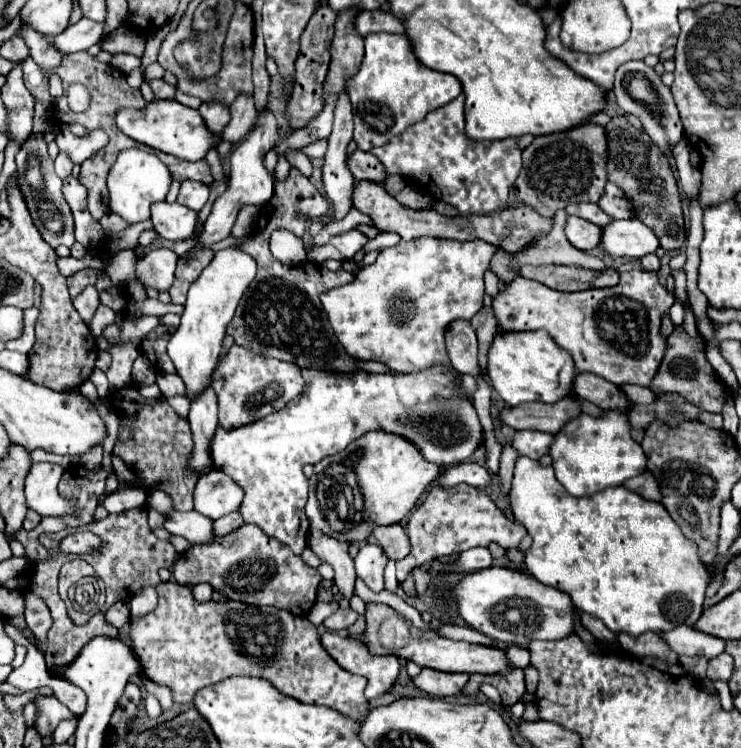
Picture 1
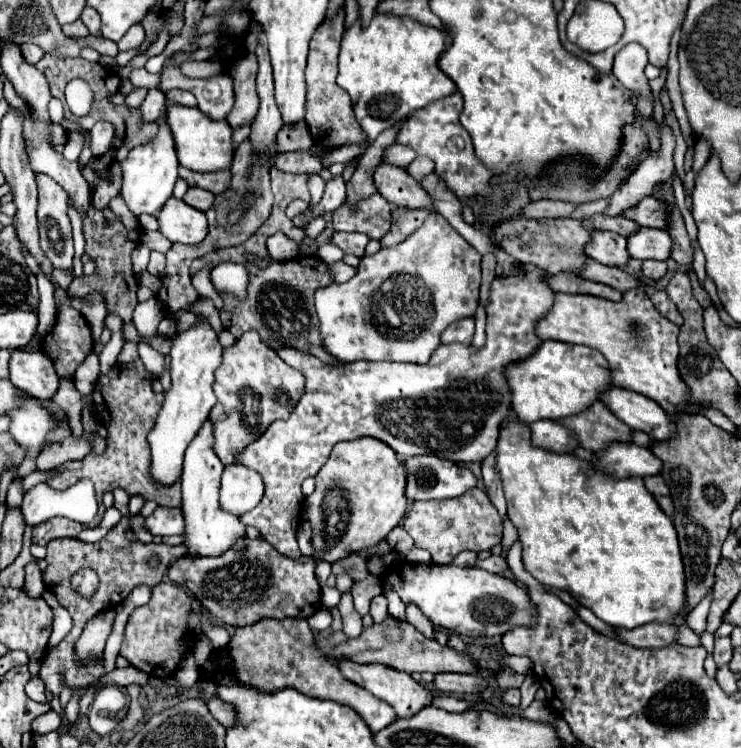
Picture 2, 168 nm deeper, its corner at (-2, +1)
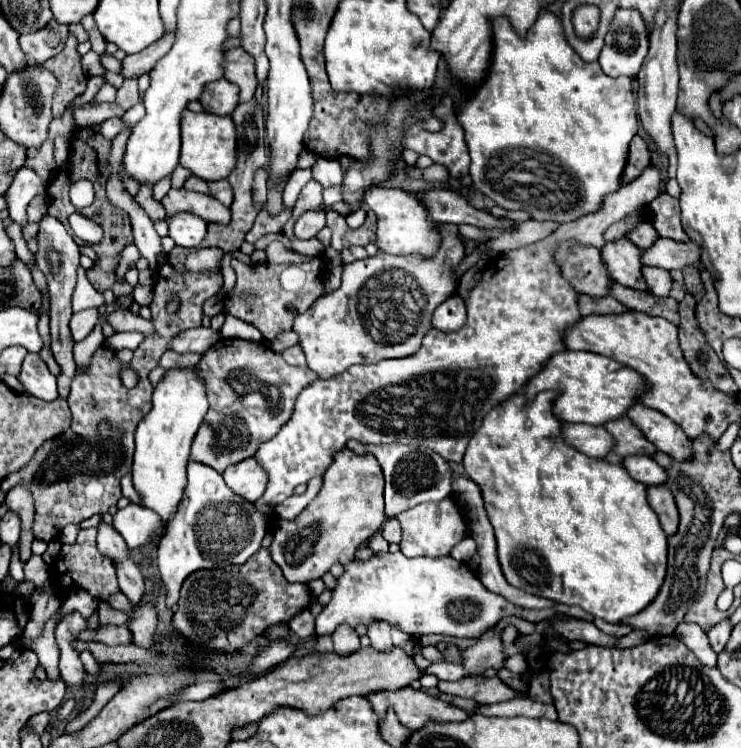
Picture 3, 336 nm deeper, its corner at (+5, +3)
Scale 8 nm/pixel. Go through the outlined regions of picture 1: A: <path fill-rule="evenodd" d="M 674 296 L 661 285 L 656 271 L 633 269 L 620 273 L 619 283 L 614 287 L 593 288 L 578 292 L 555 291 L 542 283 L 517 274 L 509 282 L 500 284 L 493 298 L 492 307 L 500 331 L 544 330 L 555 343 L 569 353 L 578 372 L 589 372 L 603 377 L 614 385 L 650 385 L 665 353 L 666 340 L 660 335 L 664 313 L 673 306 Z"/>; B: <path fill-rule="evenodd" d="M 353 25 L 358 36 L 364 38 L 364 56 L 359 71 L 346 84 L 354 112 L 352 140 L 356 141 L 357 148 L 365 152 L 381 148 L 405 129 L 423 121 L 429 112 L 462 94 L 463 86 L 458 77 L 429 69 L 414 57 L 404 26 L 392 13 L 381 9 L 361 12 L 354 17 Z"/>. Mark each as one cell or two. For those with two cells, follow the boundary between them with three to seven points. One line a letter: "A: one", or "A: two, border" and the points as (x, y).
A: one
B: two, border (403, 34), (380, 31), (368, 34), (364, 38)

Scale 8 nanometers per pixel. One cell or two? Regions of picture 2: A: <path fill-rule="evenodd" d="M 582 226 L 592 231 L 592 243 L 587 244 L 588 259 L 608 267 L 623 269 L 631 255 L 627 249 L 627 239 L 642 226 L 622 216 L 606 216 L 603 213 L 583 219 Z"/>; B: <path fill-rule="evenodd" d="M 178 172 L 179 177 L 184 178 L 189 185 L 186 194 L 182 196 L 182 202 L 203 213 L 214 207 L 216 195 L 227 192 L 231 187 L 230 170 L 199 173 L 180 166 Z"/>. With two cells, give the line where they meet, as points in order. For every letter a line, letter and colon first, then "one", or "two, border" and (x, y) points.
A: two, border (591, 230), (600, 228), (614, 231), (626, 239)
B: two, border (189, 187), (202, 187), (215, 195)

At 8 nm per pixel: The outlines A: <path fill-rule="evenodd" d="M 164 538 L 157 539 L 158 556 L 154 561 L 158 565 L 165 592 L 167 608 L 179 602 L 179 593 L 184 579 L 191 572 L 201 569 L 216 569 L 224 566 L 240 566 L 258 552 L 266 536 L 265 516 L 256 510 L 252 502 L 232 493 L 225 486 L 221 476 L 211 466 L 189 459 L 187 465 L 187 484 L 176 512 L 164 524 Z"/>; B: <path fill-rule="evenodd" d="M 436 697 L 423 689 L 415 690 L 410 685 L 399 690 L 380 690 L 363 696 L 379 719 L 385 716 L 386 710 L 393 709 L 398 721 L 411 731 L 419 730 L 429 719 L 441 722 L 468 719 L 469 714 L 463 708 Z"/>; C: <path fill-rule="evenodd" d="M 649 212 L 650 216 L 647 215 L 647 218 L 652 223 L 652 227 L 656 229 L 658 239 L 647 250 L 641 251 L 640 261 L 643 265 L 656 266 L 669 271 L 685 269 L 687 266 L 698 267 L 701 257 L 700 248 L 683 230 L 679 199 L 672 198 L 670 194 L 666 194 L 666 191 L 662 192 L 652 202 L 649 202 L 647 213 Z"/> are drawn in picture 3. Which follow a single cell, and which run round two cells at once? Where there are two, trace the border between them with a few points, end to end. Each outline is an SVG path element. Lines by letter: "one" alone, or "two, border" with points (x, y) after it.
A: one
B: one
C: two, border (658, 237), (663, 236), (683, 242), (690, 241)

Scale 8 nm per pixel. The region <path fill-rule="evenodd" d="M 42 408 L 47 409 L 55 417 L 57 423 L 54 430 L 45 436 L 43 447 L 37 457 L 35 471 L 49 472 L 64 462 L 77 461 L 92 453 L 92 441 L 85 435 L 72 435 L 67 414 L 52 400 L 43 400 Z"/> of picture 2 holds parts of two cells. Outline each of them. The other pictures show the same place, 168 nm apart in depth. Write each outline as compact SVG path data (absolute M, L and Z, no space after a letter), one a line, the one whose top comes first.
M43 400L42 408L47 409L57 421L55 429L51 430L51 432L45 436L43 446L60 443L65 438L72 436L67 414L58 406L58 404L55 404L52 400Z
M85 435L69 436L60 443L43 446L36 460L35 471L49 472L64 462L77 461L92 453L92 441Z

